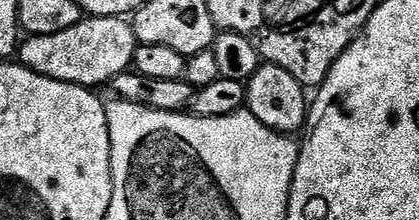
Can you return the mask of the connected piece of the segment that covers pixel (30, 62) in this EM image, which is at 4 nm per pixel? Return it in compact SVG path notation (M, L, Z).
M90 16L60 34L26 36L16 56L23 66L44 78L93 89L94 84L109 85L119 74L127 71L133 65L134 51L138 46L134 25L129 19L120 16Z

